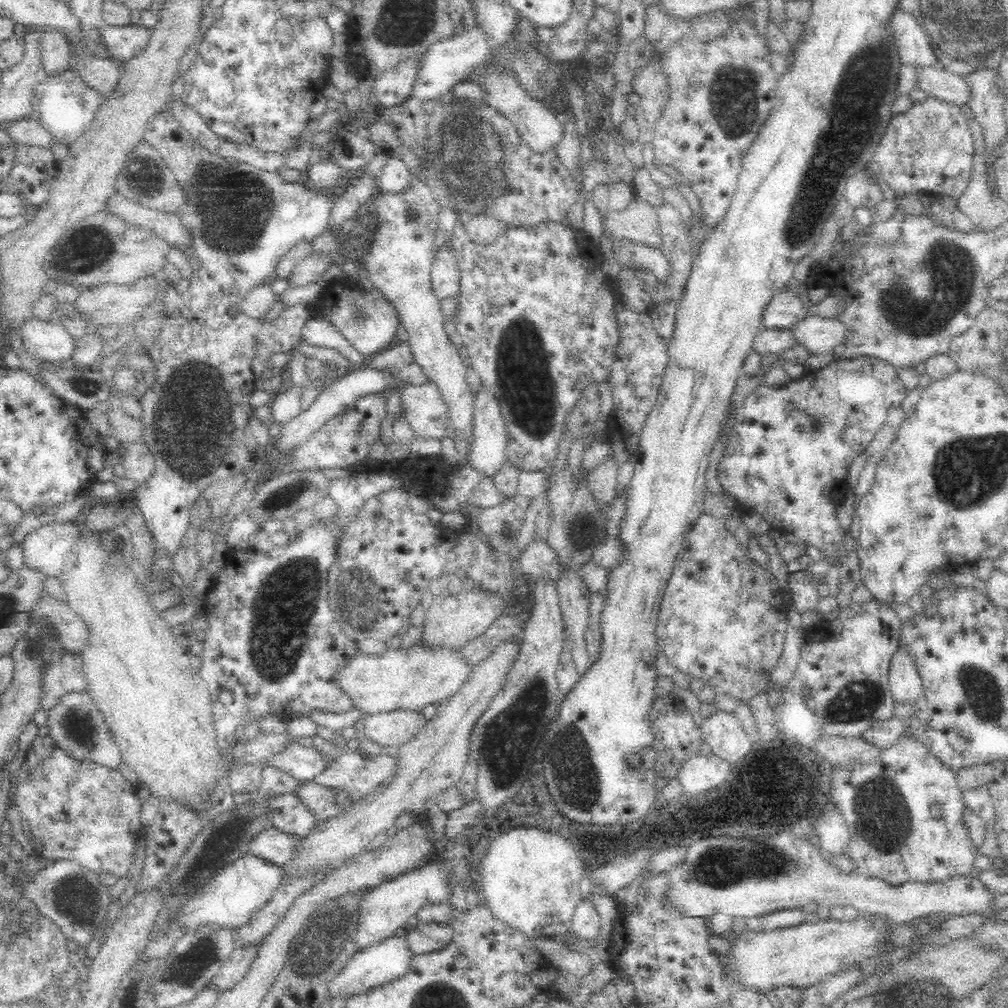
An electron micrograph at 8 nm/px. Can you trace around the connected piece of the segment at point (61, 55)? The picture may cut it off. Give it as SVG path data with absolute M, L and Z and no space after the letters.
M39 33L36 48L40 53L39 64L48 76L67 71L70 46L60 33Z

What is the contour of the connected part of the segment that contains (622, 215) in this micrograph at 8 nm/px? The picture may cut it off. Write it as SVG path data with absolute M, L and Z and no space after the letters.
M635 196L630 206L622 212L610 213L609 228L628 240L662 251L659 210L640 196Z

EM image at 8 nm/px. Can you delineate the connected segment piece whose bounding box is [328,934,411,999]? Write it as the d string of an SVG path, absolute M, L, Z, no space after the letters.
M401 934L391 936L384 940L384 942L365 948L364 950L357 950L349 957L346 964L344 964L344 968L328 982L328 996L332 999L347 999L351 996L365 993L372 987L386 981L390 981L392 978L406 972L410 956L408 947L406 947L406 941L404 941L404 937Z

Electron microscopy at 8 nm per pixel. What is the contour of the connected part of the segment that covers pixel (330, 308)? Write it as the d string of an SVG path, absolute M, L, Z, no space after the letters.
M342 276L325 289L318 291L316 298L309 320L328 321L328 324L348 342L352 350L358 352L365 361L393 344L400 322L392 303L387 301L377 288L366 290L351 281L348 276Z

